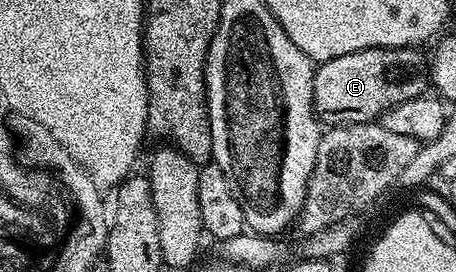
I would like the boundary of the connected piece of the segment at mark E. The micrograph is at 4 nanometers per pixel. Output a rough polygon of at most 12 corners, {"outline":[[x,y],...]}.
{"outline":[[369,48],[314,69],[326,126],[369,124],[423,95],[396,48]]}

